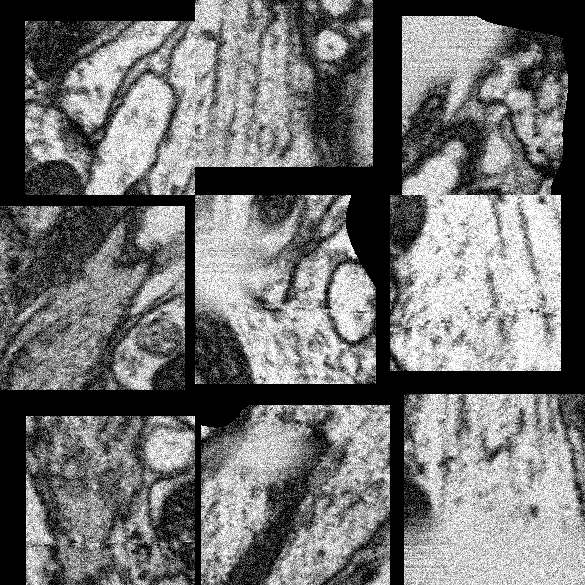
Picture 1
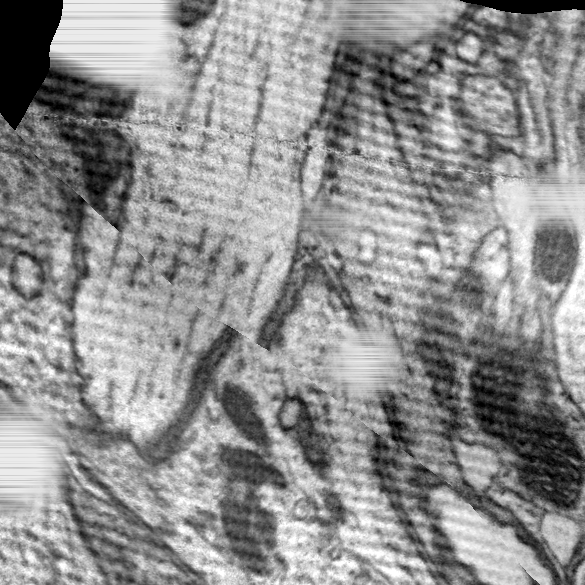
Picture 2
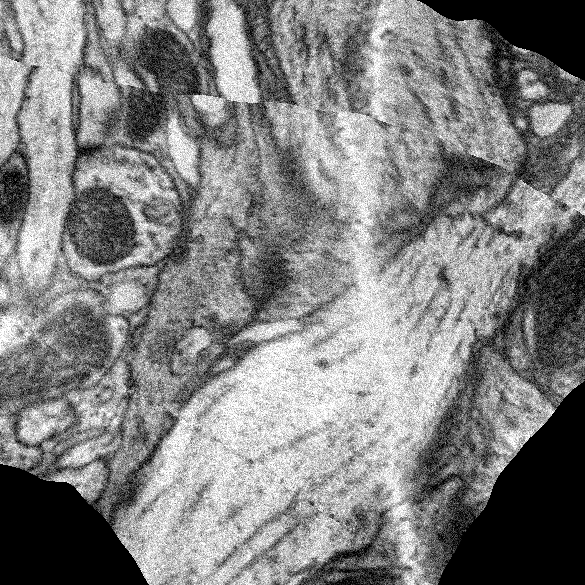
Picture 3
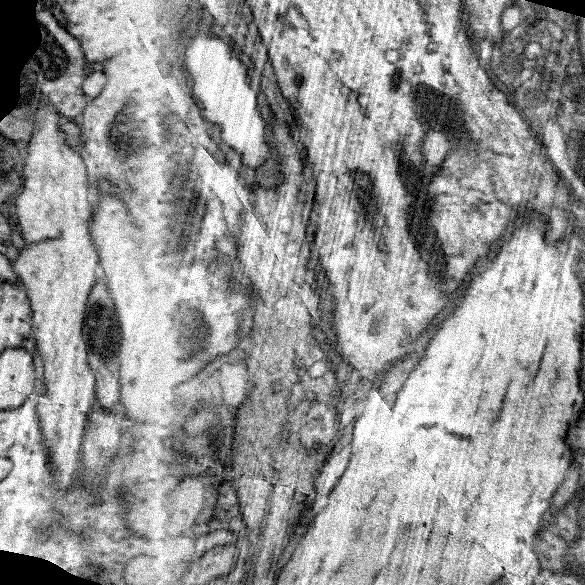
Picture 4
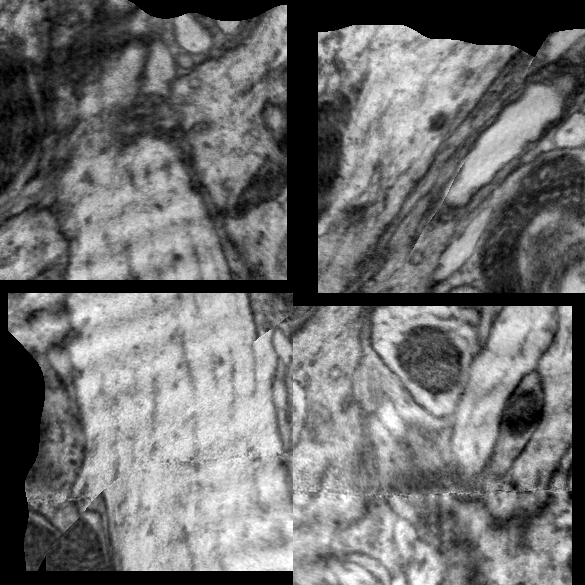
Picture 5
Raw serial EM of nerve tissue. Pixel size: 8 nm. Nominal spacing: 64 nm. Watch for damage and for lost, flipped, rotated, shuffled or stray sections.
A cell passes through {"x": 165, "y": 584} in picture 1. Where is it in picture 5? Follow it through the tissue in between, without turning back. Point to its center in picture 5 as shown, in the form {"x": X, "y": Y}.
{"x": 426, "y": 573}

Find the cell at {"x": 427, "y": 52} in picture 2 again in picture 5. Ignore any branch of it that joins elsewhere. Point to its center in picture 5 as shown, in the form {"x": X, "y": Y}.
{"x": 359, "y": 583}

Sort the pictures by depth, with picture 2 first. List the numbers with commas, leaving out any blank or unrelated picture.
2, 4, 5, 3, 1

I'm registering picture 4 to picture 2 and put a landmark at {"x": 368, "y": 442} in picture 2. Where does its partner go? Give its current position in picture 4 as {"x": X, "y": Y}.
{"x": 310, "y": 201}

